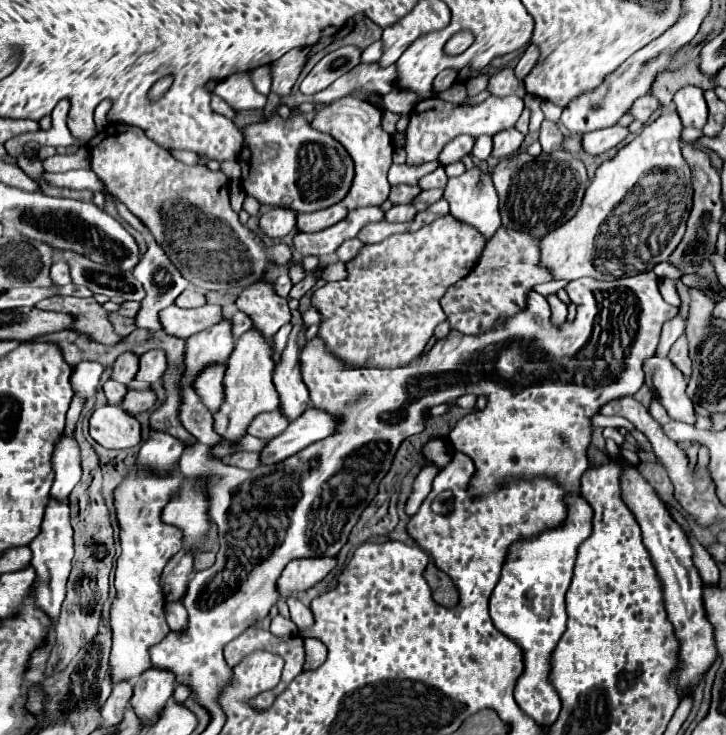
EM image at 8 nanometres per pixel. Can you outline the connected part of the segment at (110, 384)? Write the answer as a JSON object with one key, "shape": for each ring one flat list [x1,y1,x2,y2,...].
{"shape":[[106,381,104,383,104,395,106,395,106,399,108,399,108,403,112,403,112,405,120,405,122,403,122,399,124,399,124,395,128,393,128,389,124,389,124,385,122,383,118,383,118,381]]}

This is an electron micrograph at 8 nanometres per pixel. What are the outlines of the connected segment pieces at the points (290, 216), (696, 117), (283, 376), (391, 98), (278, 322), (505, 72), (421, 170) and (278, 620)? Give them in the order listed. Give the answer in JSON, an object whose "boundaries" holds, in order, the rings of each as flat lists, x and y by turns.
{"boundaries":[[[274,207,260,217,260,227,266,231,268,237,280,239,288,235,292,229,296,229,296,213,292,213,292,209]],[[694,85,682,87,674,95,674,105,676,105,676,111,678,111,684,127,696,127,696,129,704,127,704,123,708,119,708,105,704,101,702,89,698,89]],[[294,325,288,345,282,353,282,359,274,371,274,385,276,391,280,393,280,407,288,421,294,421,308,407,308,389,302,381,300,355,298,355,300,353,298,335,302,329,304,329,302,325]],[[392,89,392,93,386,93,382,97,382,105,384,109,392,111,392,113,400,113,400,115,408,115,410,109,414,109,414,105,420,99,412,93,412,91,404,91,404,89]],[[264,277,260,281,256,281,256,285,248,285,236,299,236,307,240,311,244,311,246,315,252,317,254,321,254,327,260,329,266,337,272,337,282,325,290,323,290,309,288,309,288,303,284,297,272,293,272,283,266,281]],[[504,67,504,69,498,69,496,73,492,73,486,91,496,97,504,97,504,95,524,97,526,95,524,83,520,79,512,77,512,67]],[[428,161,424,165,406,165,406,163,398,165,398,163,394,163,388,171,388,181,390,181,390,185,402,185,402,183,416,185,420,177,432,173,438,167,442,167,440,161]],[[276,615,272,619,270,625,270,633,276,637,288,637,288,635,296,635,296,625,290,619,284,619,282,615]]]}

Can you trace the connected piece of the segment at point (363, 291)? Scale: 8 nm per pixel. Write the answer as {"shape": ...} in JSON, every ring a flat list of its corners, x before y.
{"shape":[[450,213,444,215,444,217,438,217,436,221,432,221,430,225,426,225,426,227,414,231,414,233,390,235,390,237,386,237,386,239,380,241,380,243,364,245,364,247,360,249,360,253,358,253,352,261,346,263,348,277,346,277,344,281,326,283,326,285,322,285,322,287,318,287,318,289,312,291,310,303,312,303,312,307,314,307,314,309,320,313,320,317,322,317,318,337,324,341,324,345,328,347,328,351,332,351,332,355,336,355,336,357,338,357,344,365,348,365,348,367,404,367,404,365,408,365,410,361,414,361,416,357,420,357,420,355,424,353,426,343,430,341,430,337,434,337,436,325,440,325,442,321,446,321,446,315,444,315,444,311,442,311,442,307,440,307,442,295,446,293,446,289,448,289,450,285,454,285,456,281,460,281,462,277,466,277,466,275,474,269,474,265,476,265,480,253,484,251,484,245,486,245,486,241,484,241,484,237,480,237,480,233,476,233,476,229,472,229,470,225,464,225,462,221,456,221,456,217,452,217]]}

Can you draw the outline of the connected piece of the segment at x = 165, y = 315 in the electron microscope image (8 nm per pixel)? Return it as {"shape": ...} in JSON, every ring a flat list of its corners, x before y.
{"shape":[[170,305,160,311,164,331,184,339,210,325,216,325,220,317,222,317,220,305,202,305,196,309,180,309,176,305]]}

